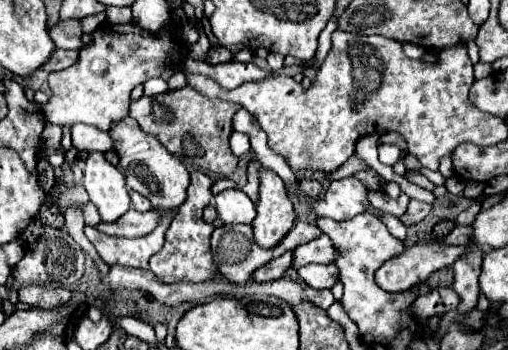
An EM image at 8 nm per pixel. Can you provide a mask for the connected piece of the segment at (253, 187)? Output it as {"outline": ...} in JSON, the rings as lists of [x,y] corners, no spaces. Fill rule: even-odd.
{"outline":[[[253,158],[249,164],[247,164],[247,184],[241,188],[253,202],[257,202],[257,192],[259,192],[259,160]]]}

